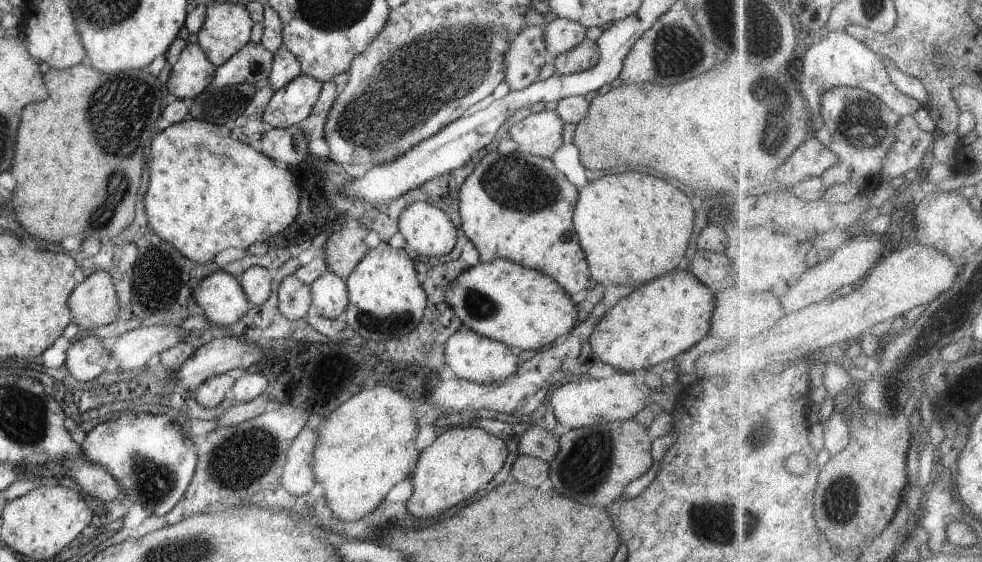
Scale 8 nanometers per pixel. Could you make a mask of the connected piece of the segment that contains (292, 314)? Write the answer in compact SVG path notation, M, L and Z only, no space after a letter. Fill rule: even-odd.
M294 273L280 282L277 298L280 312L290 320L306 318L308 308L313 304L310 285L302 282Z

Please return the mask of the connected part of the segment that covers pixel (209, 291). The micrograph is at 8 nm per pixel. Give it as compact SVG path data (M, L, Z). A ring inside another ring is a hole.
M230 272L206 275L193 288L195 303L214 324L226 326L236 322L251 308L246 293Z

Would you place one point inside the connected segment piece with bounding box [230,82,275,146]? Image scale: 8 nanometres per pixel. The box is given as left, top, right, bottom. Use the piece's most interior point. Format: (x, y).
(248, 127)

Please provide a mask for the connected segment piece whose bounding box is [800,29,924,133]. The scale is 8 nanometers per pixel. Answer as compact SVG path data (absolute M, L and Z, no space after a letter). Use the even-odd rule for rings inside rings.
M846 29L832 32L824 40L811 45L802 61L804 65L800 86L809 106L812 108L812 114L814 114L812 120L814 133L822 130L824 124L826 124L826 120L824 120L824 94L828 90L834 90L840 86L868 90L868 92L876 94L878 98L882 98L884 103L888 104L892 110L898 112L902 117L914 116L916 112L924 108L924 105L920 104L920 100L904 94L896 86L896 82L892 80L892 76L890 76L890 72L884 64L884 58L862 40L854 38L852 34L846 32Z

